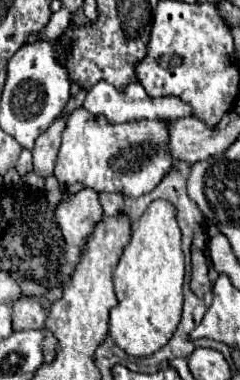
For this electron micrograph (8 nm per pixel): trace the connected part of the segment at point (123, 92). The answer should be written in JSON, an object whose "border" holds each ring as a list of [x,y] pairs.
{"border":[[[99,81],[97,85],[93,85],[85,97],[83,107],[87,111],[91,111],[93,115],[105,115],[107,119],[111,119],[111,123],[125,123],[125,121],[133,121],[133,119],[181,119],[181,117],[191,117],[193,109],[189,103],[185,103],[179,97],[149,97],[145,93],[145,89],[139,83],[129,83],[125,89],[117,89],[115,85],[107,83],[107,81]]]}

